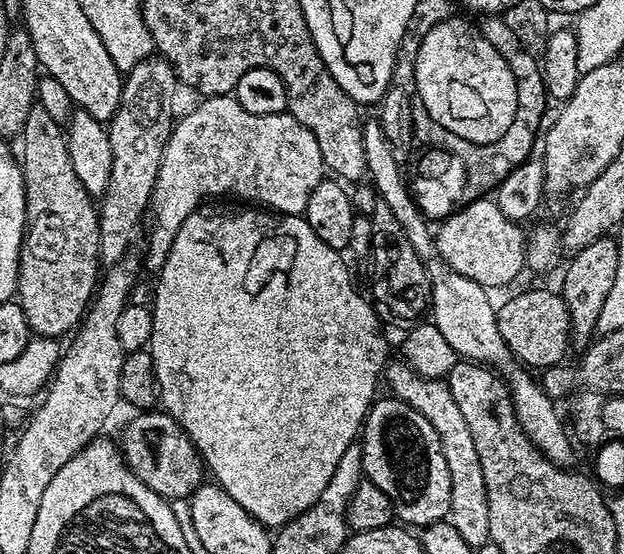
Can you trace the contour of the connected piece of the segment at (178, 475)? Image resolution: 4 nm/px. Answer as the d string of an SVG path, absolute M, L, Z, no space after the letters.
M139 411L123 429L121 452L127 466L157 495L176 501L191 494L204 484L205 466L203 458L195 449L189 435L168 413L162 411Z

